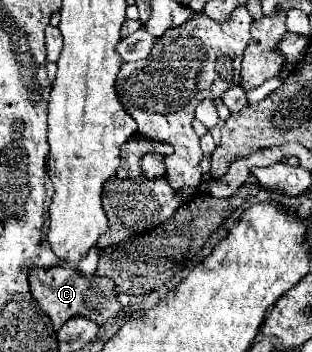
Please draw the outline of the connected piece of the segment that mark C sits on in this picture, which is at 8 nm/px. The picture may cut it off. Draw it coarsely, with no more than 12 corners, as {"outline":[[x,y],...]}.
{"outline":[[71,265],[31,269],[55,329],[75,315],[103,325],[121,311],[115,285]]}

